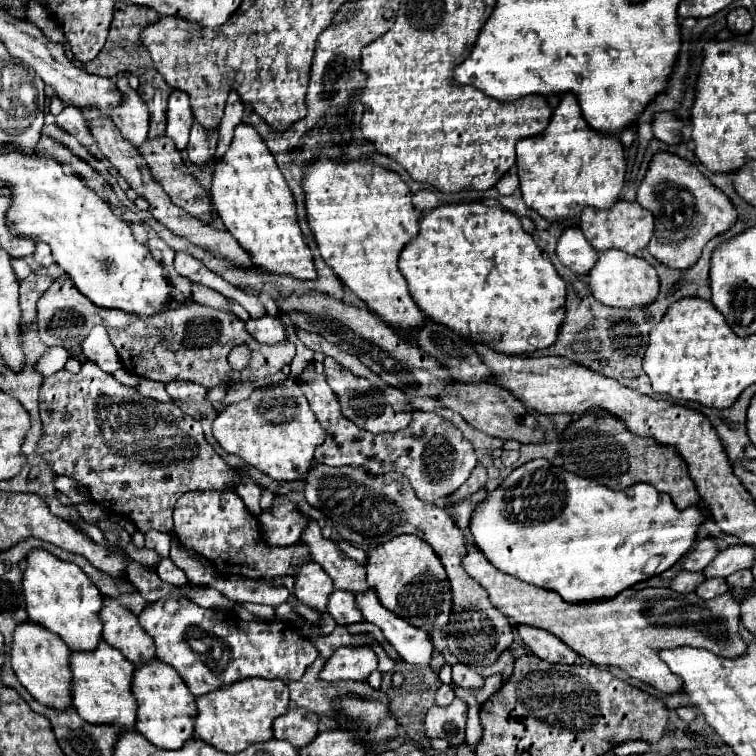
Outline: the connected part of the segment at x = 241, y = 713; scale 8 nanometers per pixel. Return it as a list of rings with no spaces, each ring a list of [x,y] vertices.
[[[247,678],[221,690],[209,692],[197,698],[195,736],[215,746],[221,752],[237,754],[255,742],[267,742],[273,738],[273,720],[283,716],[289,708],[289,690],[285,682]]]

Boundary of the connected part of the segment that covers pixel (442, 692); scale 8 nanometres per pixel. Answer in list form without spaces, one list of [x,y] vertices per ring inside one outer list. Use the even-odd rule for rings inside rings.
[[[441,684],[439,690],[437,690],[437,694],[435,694],[435,704],[437,704],[437,706],[449,706],[449,704],[453,702],[453,698],[455,698],[455,694],[453,694],[451,686]]]

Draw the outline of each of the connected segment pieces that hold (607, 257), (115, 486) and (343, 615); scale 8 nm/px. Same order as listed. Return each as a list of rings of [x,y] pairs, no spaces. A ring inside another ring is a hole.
[[[607,250],[599,254],[597,264],[589,272],[589,286],[595,300],[613,308],[649,306],[651,302],[655,302],[659,294],[659,278],[655,268],[647,260],[631,256],[627,252],[619,252],[619,250]]]
[[[85,362],[77,374],[59,370],[47,376],[39,390],[39,416],[43,422],[43,436],[35,452],[49,462],[51,470],[77,480],[79,486],[89,490],[97,504],[113,514],[131,518],[143,532],[171,532],[173,508],[179,496],[191,490],[233,490],[231,486],[239,476],[237,470],[229,468],[215,454],[195,418],[175,404],[143,398],[135,388],[123,386],[111,374],[99,370],[95,362]]]
[[[335,590],[329,596],[329,614],[341,626],[363,622],[363,614],[361,614],[359,606],[355,606],[355,596],[349,592],[343,592],[343,590]]]

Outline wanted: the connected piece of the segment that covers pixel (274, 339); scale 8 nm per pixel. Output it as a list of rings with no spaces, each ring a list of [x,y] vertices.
[[[261,316],[257,320],[249,320],[247,324],[247,332],[263,344],[279,344],[285,342],[285,326],[281,324],[279,318],[273,316]]]

